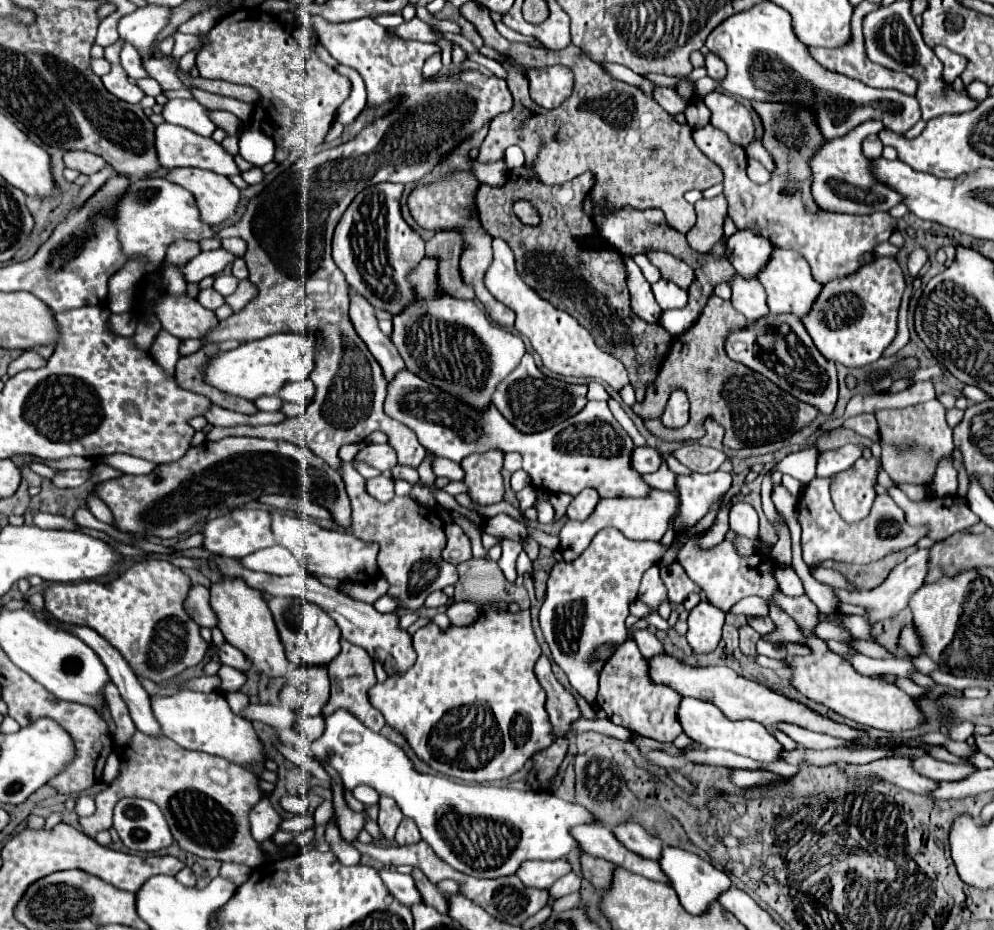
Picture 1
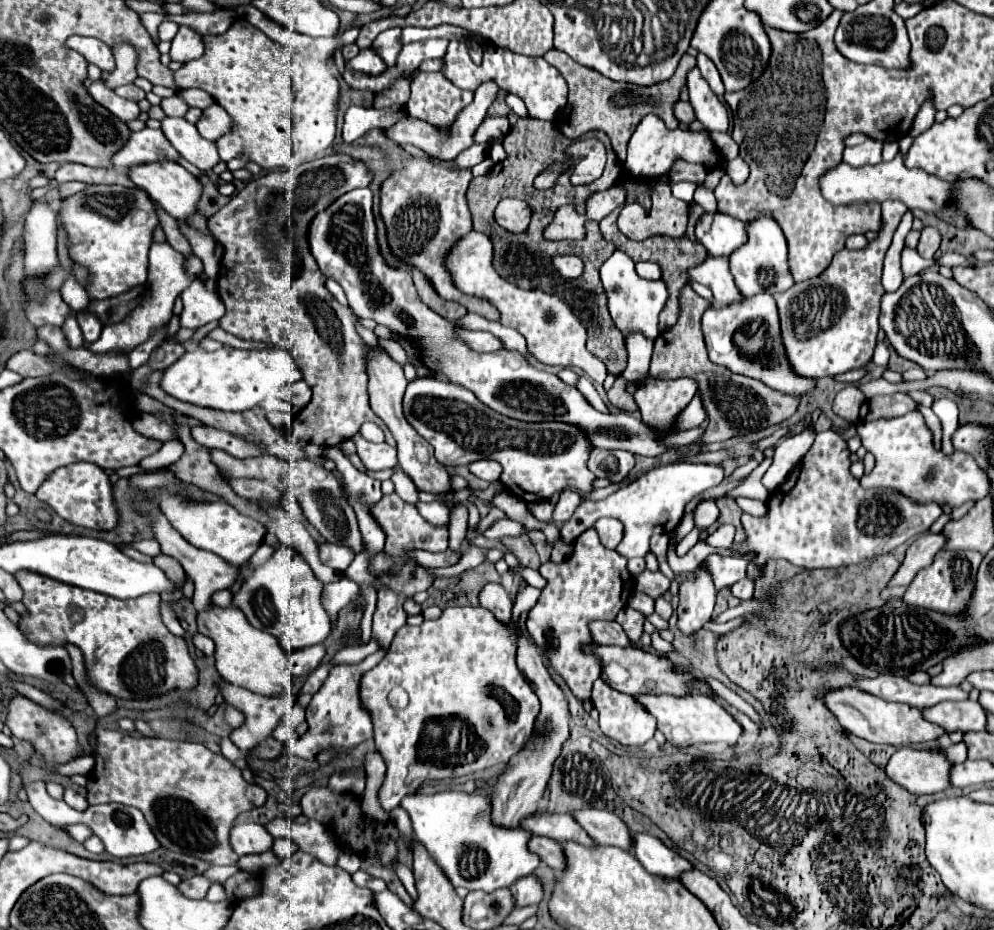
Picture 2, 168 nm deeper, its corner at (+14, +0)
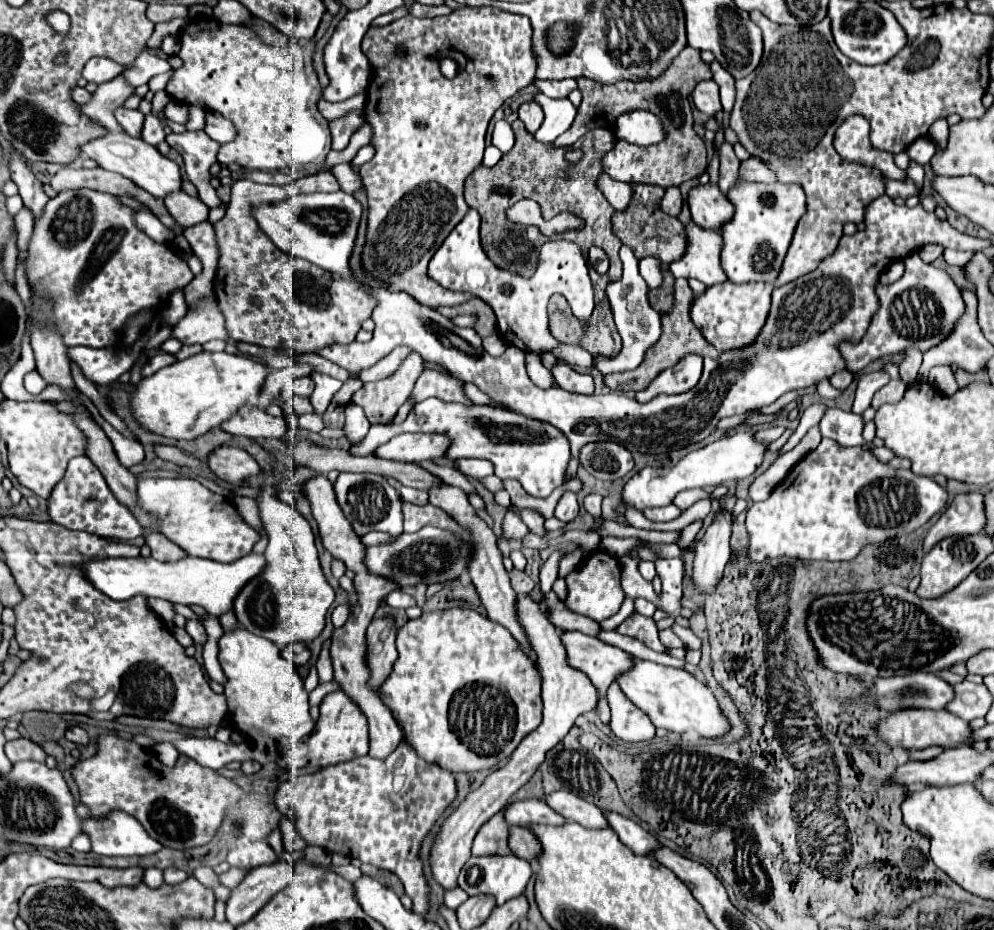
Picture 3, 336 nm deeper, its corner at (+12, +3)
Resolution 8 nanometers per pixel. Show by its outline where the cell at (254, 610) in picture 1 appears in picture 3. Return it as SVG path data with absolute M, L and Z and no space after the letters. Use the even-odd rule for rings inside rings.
M242 626L226 632L218 644L218 660L226 676L224 696L228 700L228 720L248 742L262 742L266 738L282 748L290 748L314 732L316 722L308 712L304 680L286 658L280 658L280 648L266 638L248 634Z

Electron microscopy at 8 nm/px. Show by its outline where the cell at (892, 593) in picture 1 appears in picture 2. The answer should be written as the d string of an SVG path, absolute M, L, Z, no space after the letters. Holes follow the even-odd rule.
M940 533L936 535L920 535L906 551L906 557L902 561L902 565L898 567L898 571L894 573L894 577L890 579L888 587L908 587L910 581L916 577L918 571L922 571L924 567L930 565L930 561L934 561L936 553L942 549L946 537L940 537Z

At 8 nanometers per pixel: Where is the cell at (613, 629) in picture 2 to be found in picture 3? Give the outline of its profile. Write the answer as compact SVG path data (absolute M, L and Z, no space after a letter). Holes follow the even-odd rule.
M552 590L544 594L540 604L546 610L548 620L560 630L578 630L578 632L588 634L588 636L596 636L600 632L598 622L590 620L588 616L580 616L576 612L570 612Z

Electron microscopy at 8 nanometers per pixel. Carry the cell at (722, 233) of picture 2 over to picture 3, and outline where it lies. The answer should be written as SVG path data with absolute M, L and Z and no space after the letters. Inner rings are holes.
M698 184L688 192L688 206L692 220L698 226L720 232L720 222L732 218L732 202L720 192L718 184Z

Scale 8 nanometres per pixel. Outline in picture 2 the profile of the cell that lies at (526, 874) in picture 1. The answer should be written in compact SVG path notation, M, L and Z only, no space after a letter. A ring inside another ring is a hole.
M530 873L530 875L522 877L522 879L518 879L516 883L512 883L510 891L512 891L518 907L538 903L544 897L544 885L538 879L538 875L534 875L534 873Z

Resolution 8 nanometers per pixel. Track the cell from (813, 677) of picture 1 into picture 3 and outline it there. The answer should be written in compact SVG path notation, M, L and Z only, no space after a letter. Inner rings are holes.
M900 710L900 714L882 714L878 724L878 734L894 748L902 746L906 750L922 750L928 746L942 746L942 748L958 748L958 746L972 746L972 728L966 720L958 718L952 712L940 710Z

